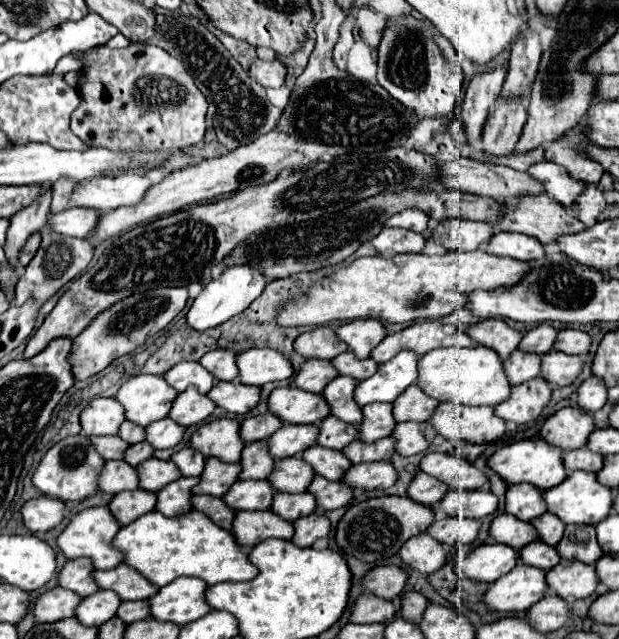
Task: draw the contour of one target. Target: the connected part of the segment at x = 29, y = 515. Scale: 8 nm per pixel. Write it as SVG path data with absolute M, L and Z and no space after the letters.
M40 496L34 500L28 500L22 510L24 526L30 532L48 532L54 526L58 526L64 518L64 502L48 496Z

